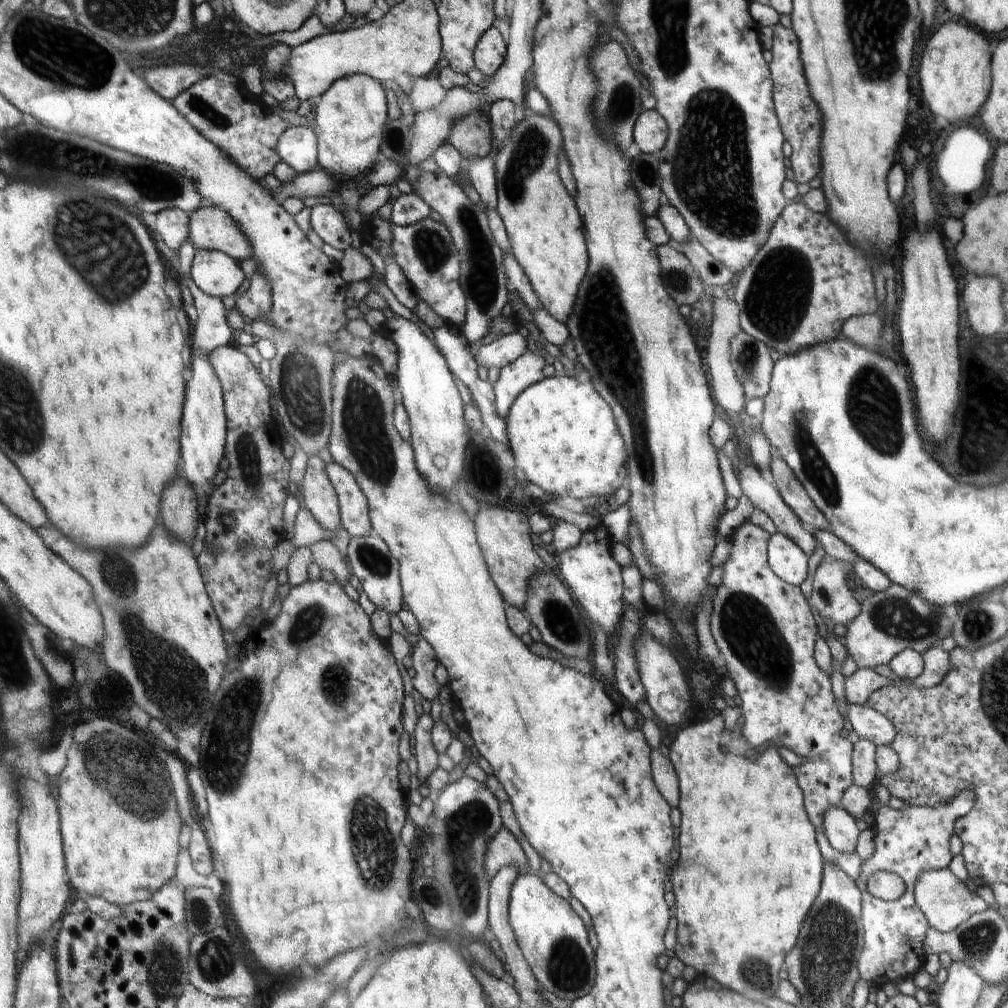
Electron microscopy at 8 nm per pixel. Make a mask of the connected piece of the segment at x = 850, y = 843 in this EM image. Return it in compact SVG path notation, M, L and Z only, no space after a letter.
M838 804L830 806L826 810L822 828L837 853L855 850L860 831L855 818L844 807Z

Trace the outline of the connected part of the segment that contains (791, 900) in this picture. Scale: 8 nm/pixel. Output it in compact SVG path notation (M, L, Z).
M720 713L714 718L706 720L706 722L692 722L689 727L680 730L676 740L666 750L666 755L671 760L678 776L680 792L680 806L678 808L682 812L682 824L680 824L680 834L678 834L680 858L678 858L678 864L674 866L674 872L670 872L672 886L674 886L672 892L676 896L676 918L678 918L678 944L676 944L674 955L678 956L685 966L692 966L698 972L708 974L710 978L714 978L722 986L742 994L748 1000L764 1003L764 1000L777 995L778 982L780 982L778 972L784 964L784 956L788 956L789 952L797 946L802 924L806 916L809 916L814 900L817 900L817 896L820 894L821 881L824 879L825 859L818 849L814 824L806 816L804 796L802 796L804 793L801 785L798 784L797 775L793 768L780 758L778 749L774 746L764 750L761 753L762 756L756 760L750 760L750 758L738 756L734 752L722 750L722 746L720 746L720 722L722 722Z

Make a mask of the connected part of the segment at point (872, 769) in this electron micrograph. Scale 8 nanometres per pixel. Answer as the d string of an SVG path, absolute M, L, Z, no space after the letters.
M866 739L854 743L853 785L868 789L876 781L879 768L875 763L876 746Z

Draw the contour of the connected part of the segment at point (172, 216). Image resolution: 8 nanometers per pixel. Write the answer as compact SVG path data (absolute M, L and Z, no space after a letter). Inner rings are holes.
M168 208L157 214L156 233L176 252L189 241L191 216L182 208Z

